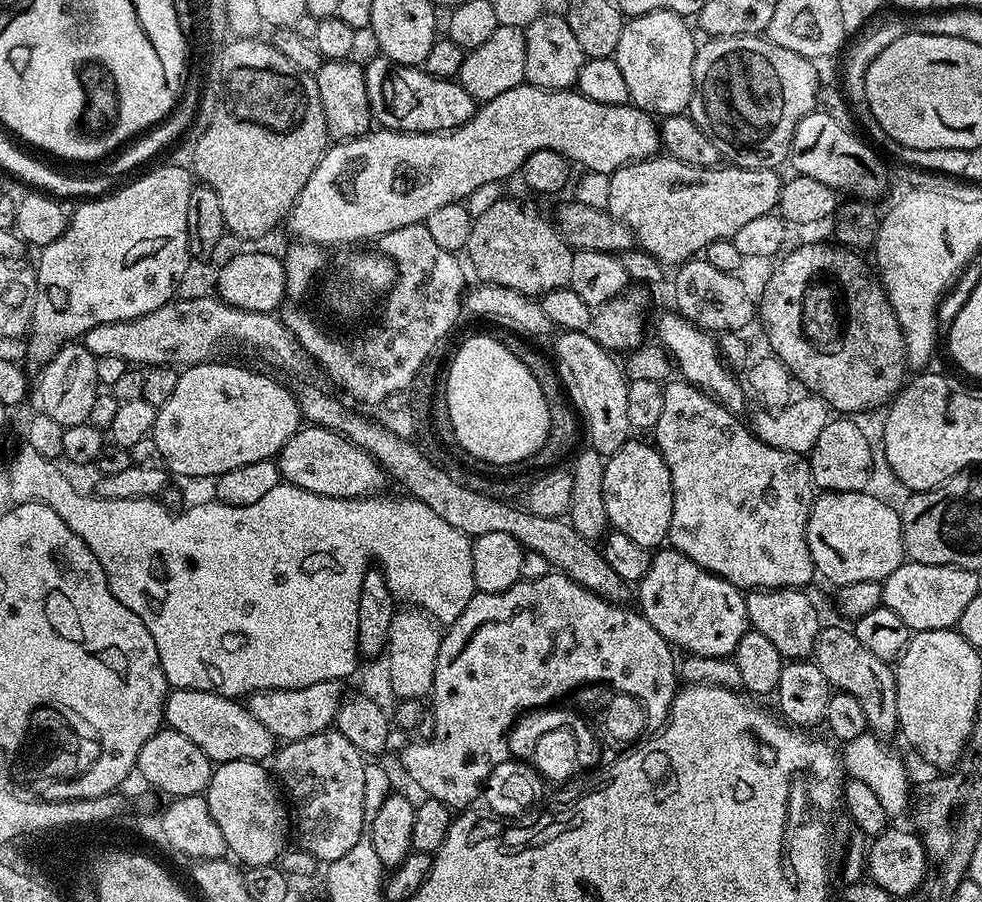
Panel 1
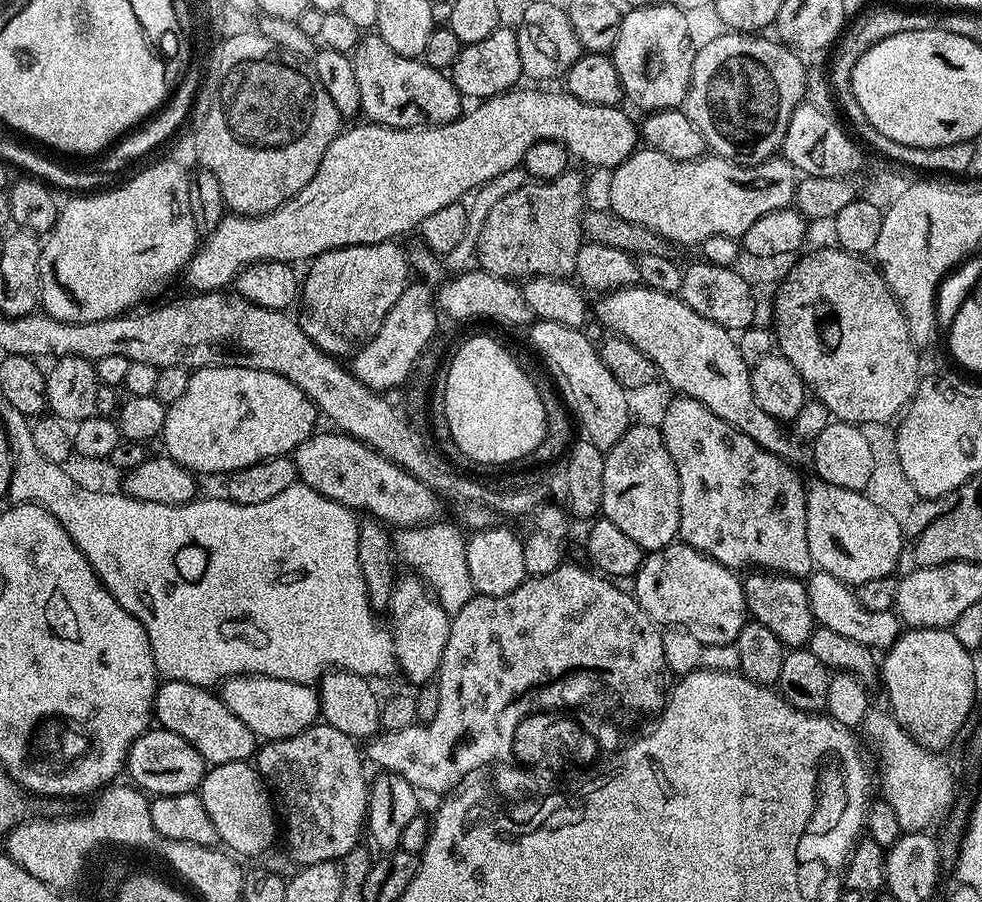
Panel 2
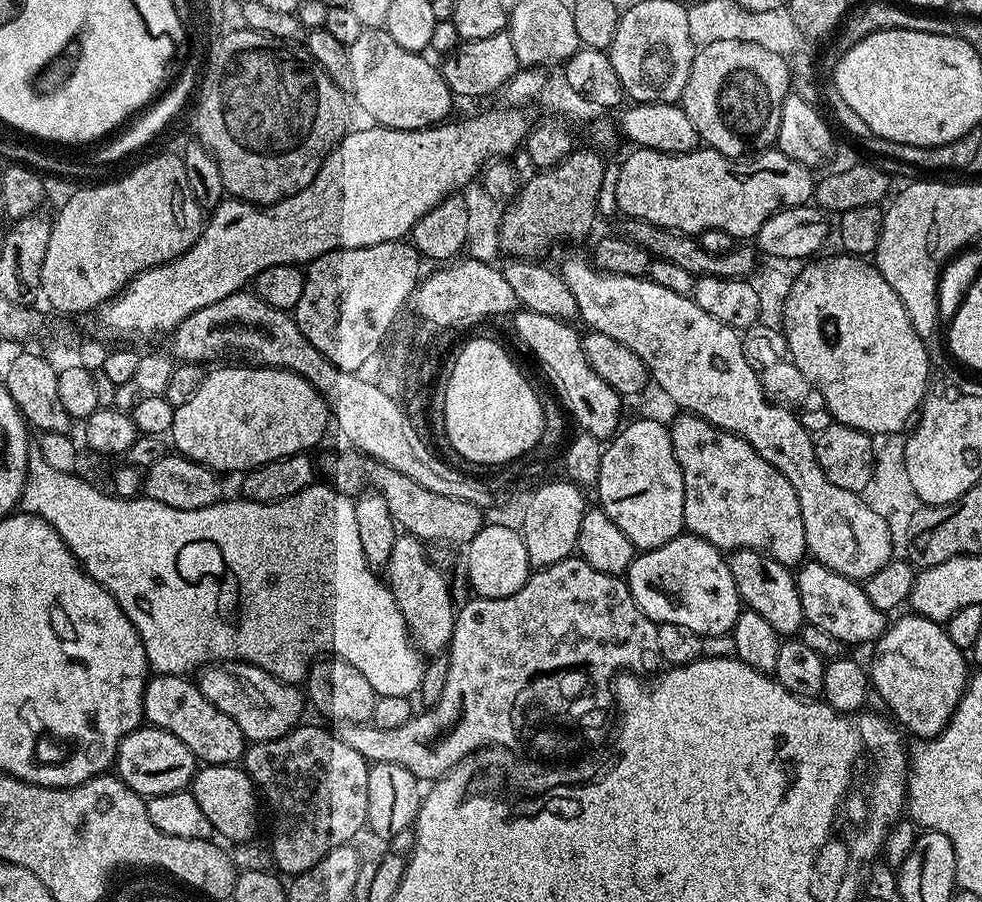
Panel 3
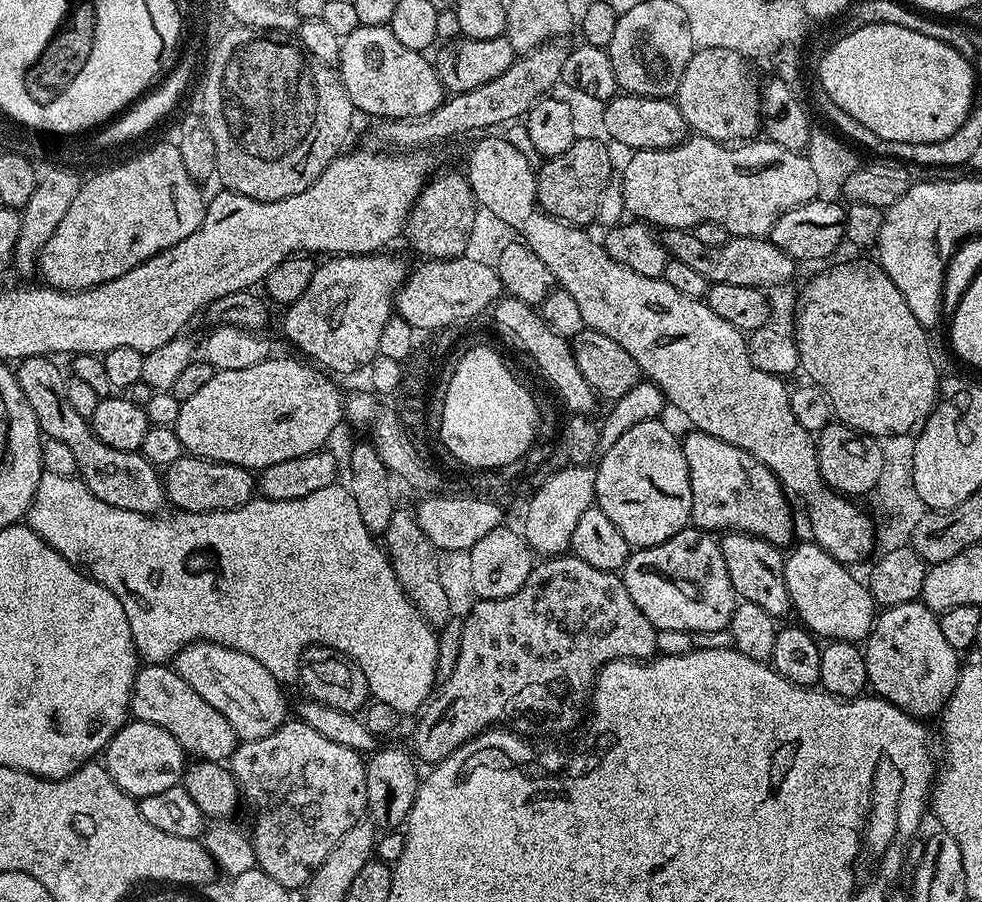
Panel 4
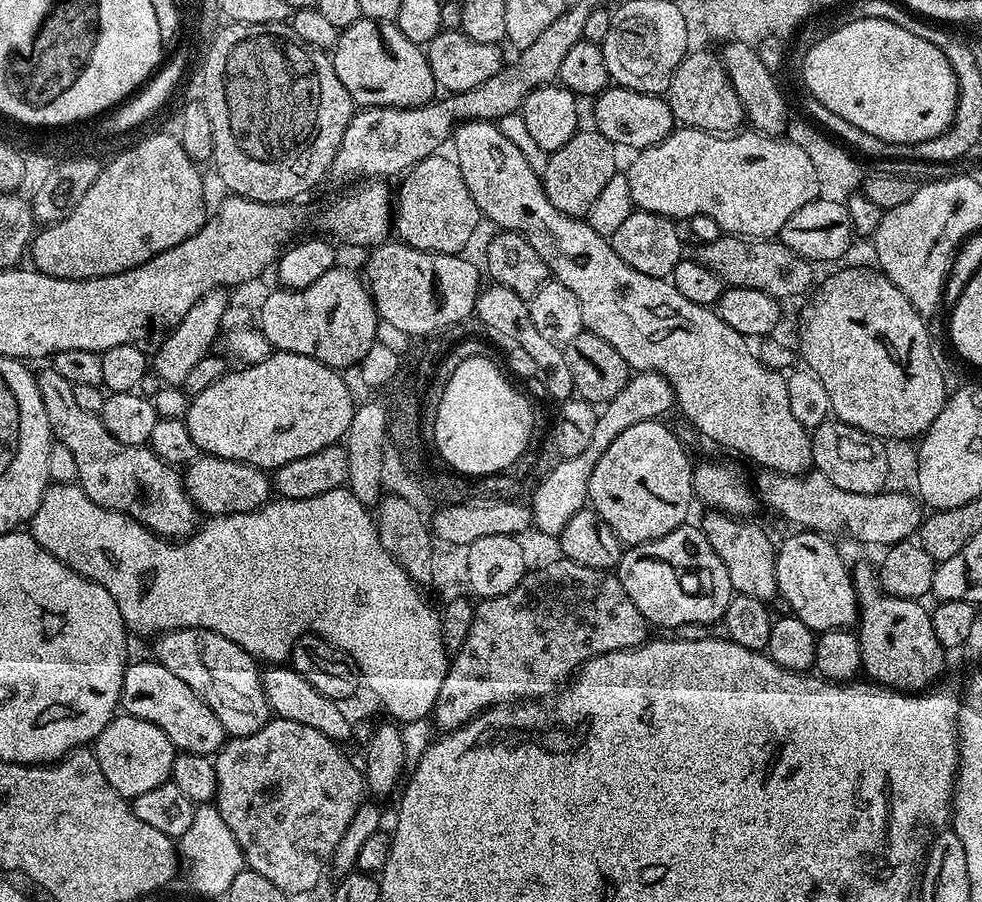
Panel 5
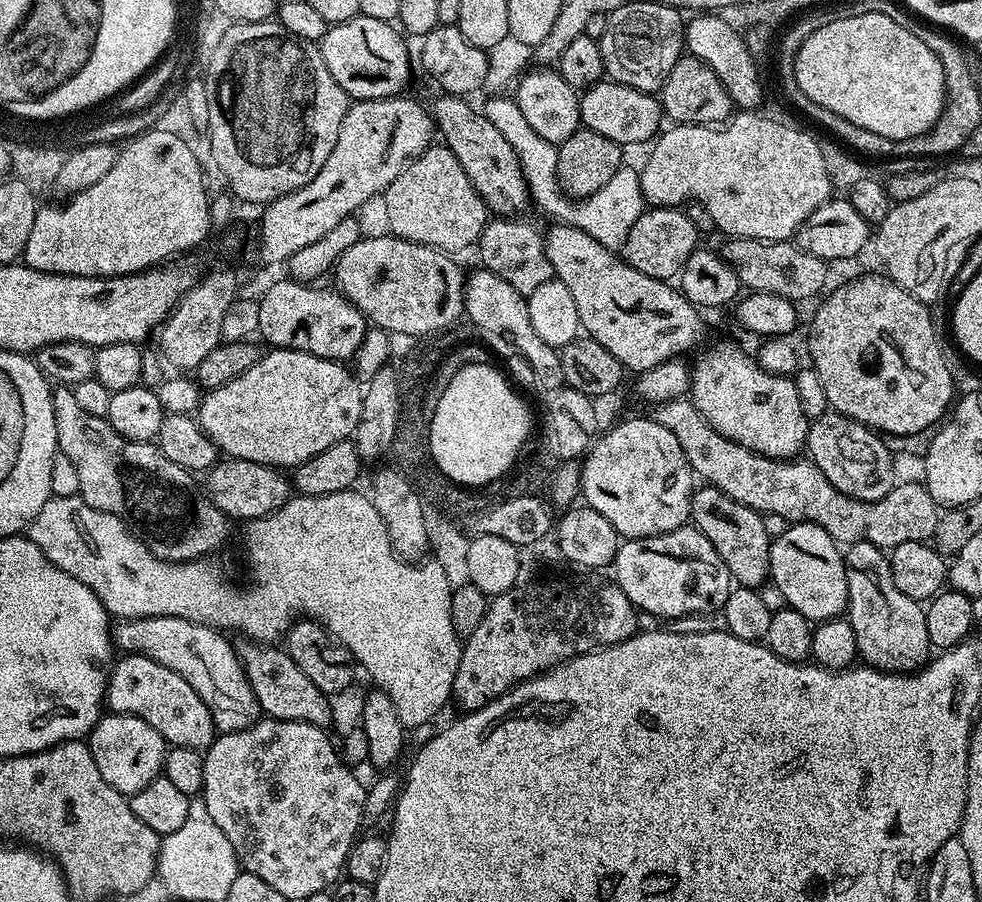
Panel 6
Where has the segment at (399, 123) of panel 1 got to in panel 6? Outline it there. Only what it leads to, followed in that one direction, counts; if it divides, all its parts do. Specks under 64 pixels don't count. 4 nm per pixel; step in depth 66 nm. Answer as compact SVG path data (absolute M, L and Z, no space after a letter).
M359 15L331 25L318 43L326 70L334 74L334 82L342 86L349 98L358 101L390 98L405 91L412 68L408 65L408 48L403 39L405 37L389 21Z

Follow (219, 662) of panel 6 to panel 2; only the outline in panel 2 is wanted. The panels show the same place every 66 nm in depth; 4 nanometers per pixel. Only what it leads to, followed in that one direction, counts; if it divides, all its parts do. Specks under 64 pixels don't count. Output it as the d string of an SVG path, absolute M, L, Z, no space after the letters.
M230 676L223 681L224 689L218 692L225 706L261 741L290 738L311 728L321 719L320 693L313 685L286 682L269 676Z

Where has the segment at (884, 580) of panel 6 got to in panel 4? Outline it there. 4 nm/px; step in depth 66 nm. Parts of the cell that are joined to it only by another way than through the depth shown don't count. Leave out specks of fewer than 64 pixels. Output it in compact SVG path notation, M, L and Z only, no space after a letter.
M923 602L899 604L893 608L884 608L876 617L872 633L868 635L862 648L866 662L866 674L871 691L889 700L894 706L901 708L908 716L929 718L943 713L944 705L954 694L954 686L958 682L958 674L962 663L961 657L946 643L940 629L937 613L931 612Z

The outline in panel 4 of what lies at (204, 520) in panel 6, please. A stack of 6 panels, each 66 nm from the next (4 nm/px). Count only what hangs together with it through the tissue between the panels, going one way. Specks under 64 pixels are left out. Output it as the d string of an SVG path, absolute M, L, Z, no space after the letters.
M28 356L25 360L19 361L14 368L18 386L22 388L26 402L30 402L30 410L34 410L34 418L38 418L41 433L49 440L63 442L74 453L79 479L83 480L84 485L95 496L102 498L102 502L106 502L110 506L118 506L122 510L141 512L147 516L159 513L161 511L159 508L165 507L166 504L161 473L141 452L114 450L114 446L106 446L106 442L102 442L92 432L89 417L78 414L78 410L74 410L74 406L70 406L70 398L66 398L66 376L60 373L59 366L52 360L55 359L48 356Z

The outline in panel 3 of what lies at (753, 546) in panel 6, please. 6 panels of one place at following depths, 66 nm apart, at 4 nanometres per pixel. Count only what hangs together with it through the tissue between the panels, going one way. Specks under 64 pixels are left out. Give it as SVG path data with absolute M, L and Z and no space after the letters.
M737 548L727 557L728 569L736 583L743 607L749 612L762 614L781 638L792 638L804 628L806 621L802 598L798 598L796 578L789 565L770 558L764 552Z

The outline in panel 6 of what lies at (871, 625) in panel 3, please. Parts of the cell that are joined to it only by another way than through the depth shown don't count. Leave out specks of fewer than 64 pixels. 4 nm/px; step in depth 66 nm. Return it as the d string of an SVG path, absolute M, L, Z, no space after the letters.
M789 523L780 537L772 540L770 580L786 596L789 608L803 614L810 622L834 620L845 615L848 587L844 557L836 541L817 524Z

